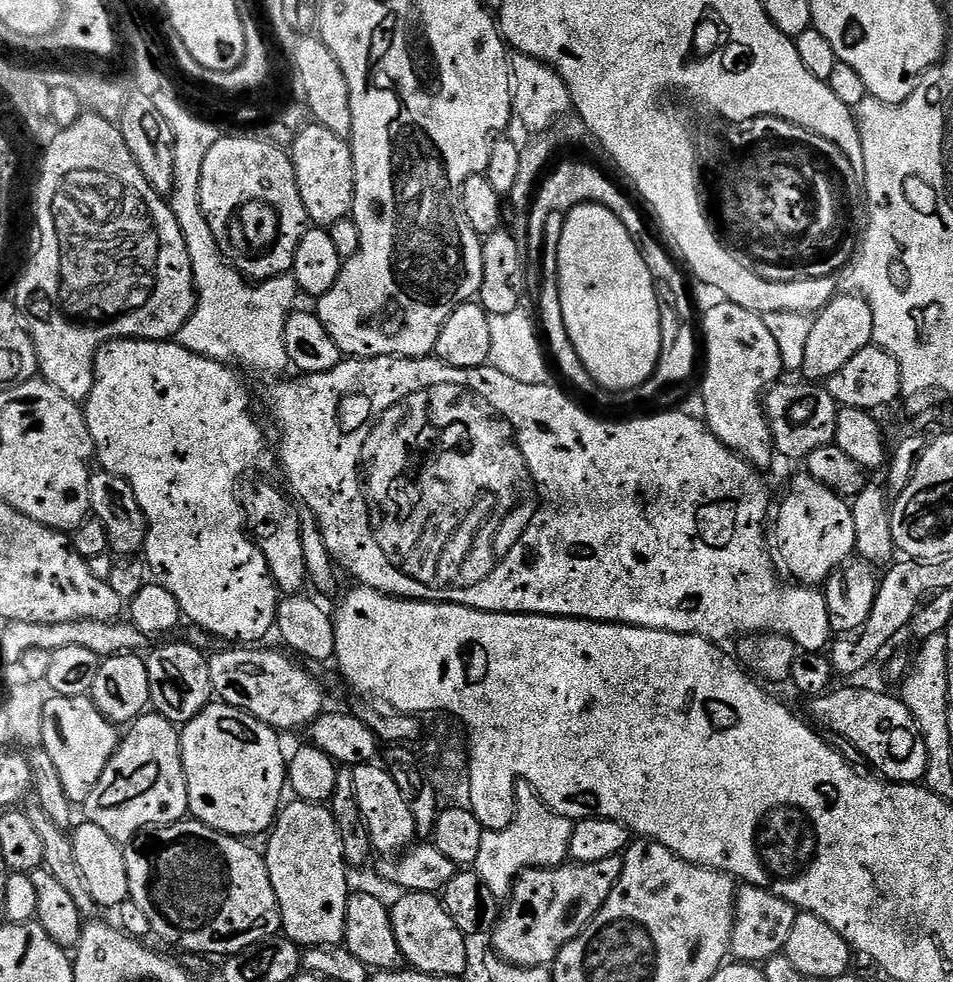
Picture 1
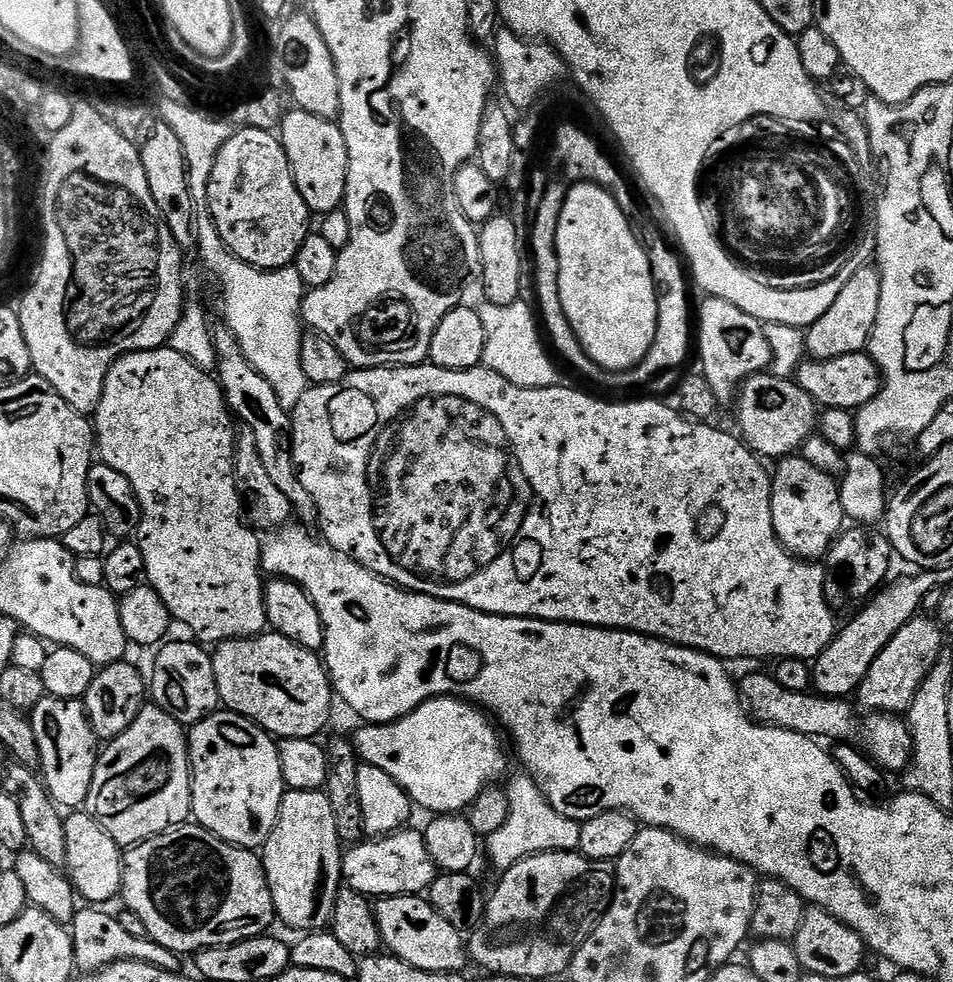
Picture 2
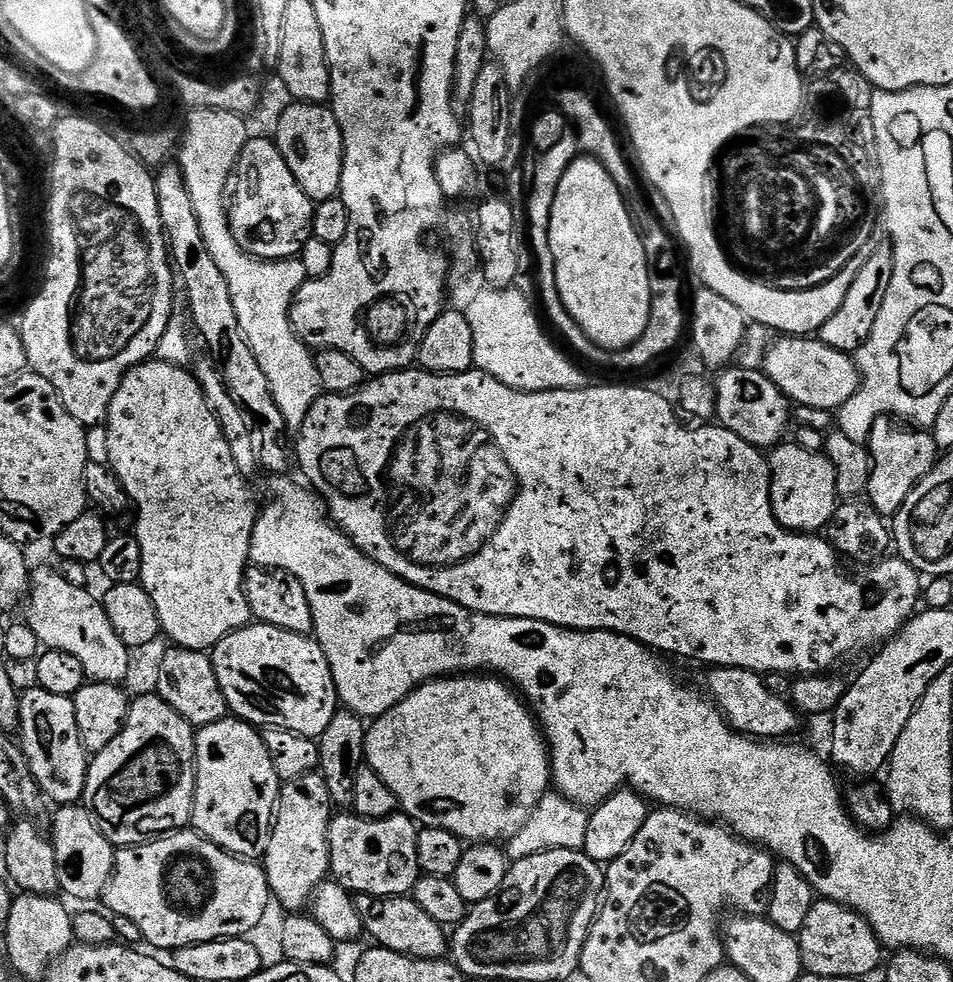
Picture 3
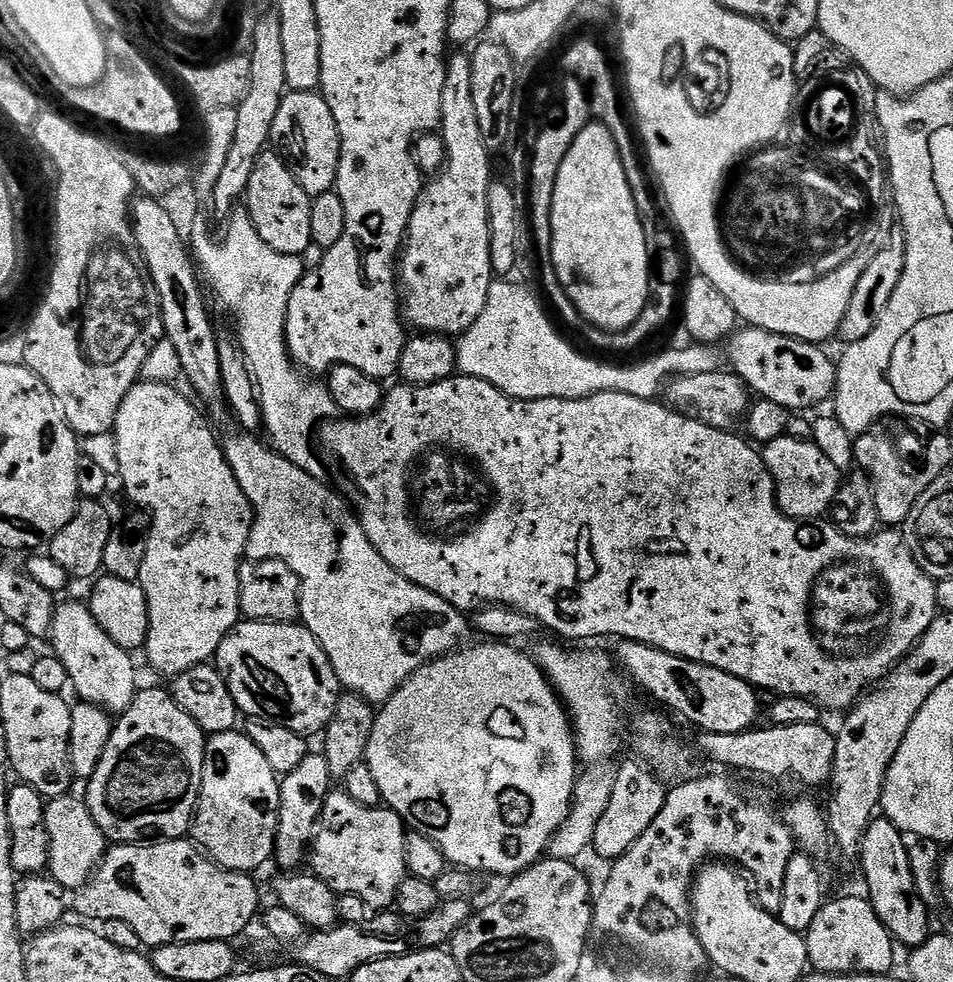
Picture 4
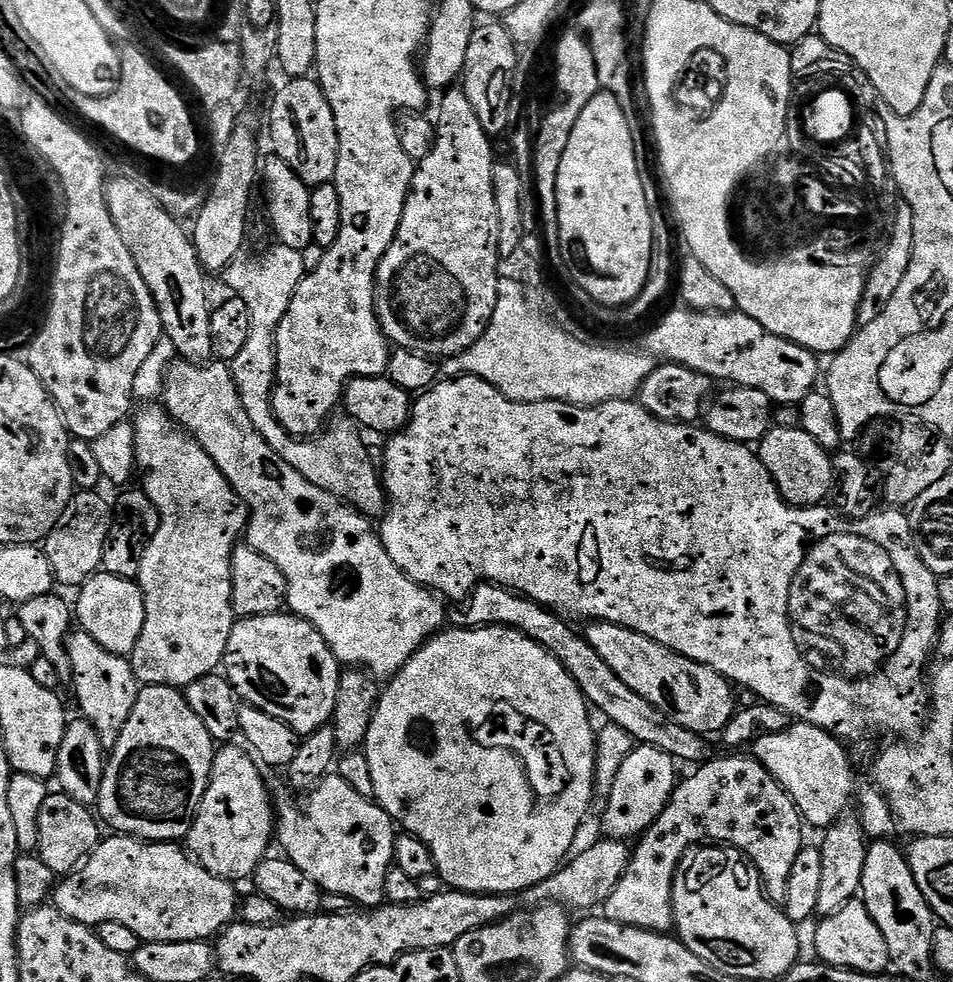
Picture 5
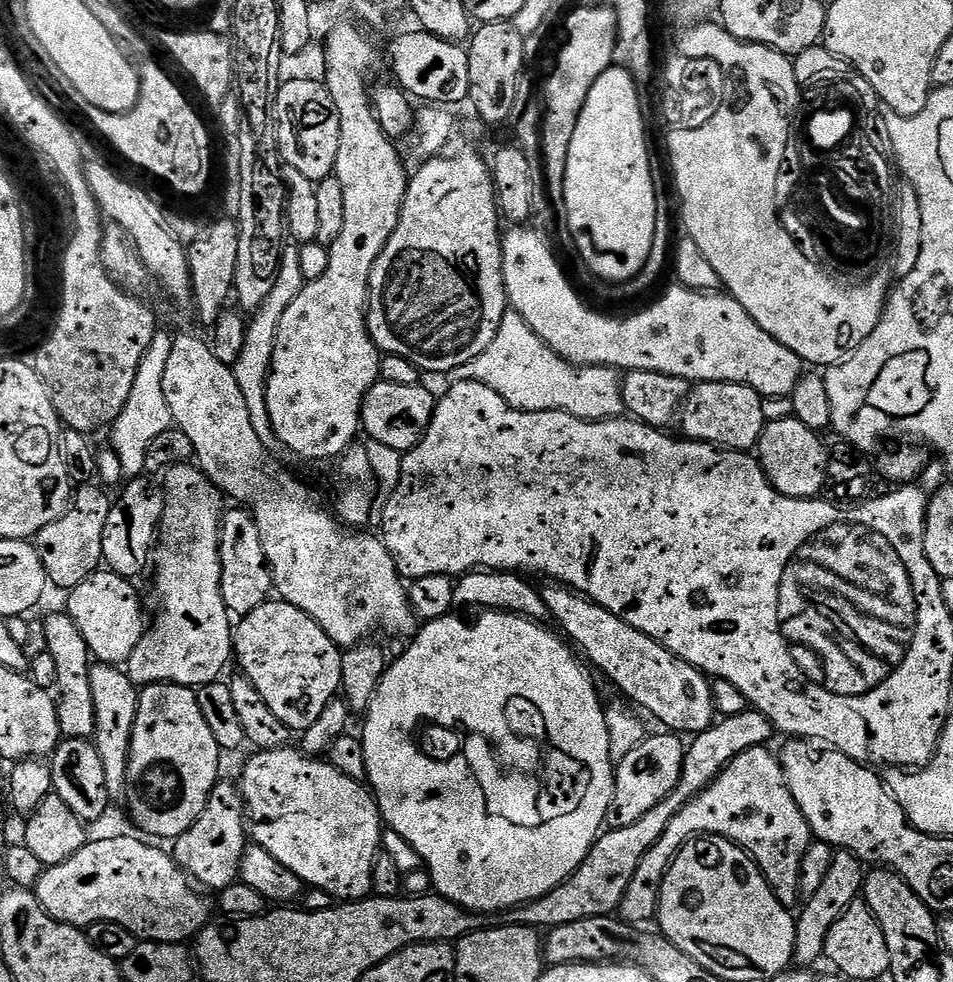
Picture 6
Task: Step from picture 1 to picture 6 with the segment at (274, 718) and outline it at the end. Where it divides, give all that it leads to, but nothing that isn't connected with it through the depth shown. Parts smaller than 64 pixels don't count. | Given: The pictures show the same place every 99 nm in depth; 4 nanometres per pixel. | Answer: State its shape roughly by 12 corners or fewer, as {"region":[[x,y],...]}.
{"region":[[269,599],[234,628],[234,660],[302,734],[341,691],[342,652]]}

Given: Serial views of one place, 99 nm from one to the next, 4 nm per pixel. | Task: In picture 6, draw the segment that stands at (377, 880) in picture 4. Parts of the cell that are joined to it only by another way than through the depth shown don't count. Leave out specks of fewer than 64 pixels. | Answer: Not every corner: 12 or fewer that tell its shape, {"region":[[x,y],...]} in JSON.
{"region":[[285,746],[238,779],[251,839],[309,889],[372,892],[376,797]]}

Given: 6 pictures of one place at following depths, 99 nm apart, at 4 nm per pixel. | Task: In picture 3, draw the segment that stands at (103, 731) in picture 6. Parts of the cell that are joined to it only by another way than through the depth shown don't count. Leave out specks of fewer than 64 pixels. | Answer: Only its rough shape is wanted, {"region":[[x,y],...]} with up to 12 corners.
{"region":[[35,569],[26,623],[89,681],[123,685],[130,650],[103,603]]}

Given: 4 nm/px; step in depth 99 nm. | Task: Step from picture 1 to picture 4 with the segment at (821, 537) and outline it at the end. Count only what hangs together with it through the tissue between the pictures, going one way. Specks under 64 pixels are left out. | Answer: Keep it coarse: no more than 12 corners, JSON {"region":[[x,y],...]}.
{"region":[[785,434],[762,455],[785,516],[816,522],[842,473],[811,440]]}

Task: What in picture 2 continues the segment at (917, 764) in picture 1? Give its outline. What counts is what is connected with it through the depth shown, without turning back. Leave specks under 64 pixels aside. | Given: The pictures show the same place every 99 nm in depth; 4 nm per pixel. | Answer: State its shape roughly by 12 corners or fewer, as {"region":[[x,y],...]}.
{"region":[[767,671],[738,691],[761,724],[856,742],[877,768],[903,773],[912,735],[899,715],[860,724],[847,699],[786,690]]}

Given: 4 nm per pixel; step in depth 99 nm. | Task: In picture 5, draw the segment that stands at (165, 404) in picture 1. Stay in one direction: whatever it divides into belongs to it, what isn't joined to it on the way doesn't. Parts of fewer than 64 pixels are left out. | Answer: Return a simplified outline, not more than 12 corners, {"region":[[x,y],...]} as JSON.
{"region":[[160,406],[134,416],[160,525],[132,669],[181,690],[224,663],[248,508]]}

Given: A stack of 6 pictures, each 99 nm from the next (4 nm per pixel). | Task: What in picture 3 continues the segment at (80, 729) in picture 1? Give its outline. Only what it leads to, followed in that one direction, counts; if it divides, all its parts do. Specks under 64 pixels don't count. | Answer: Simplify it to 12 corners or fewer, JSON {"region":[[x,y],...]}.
{"region":[[20,696],[18,740],[53,805],[83,797],[72,697]]}

